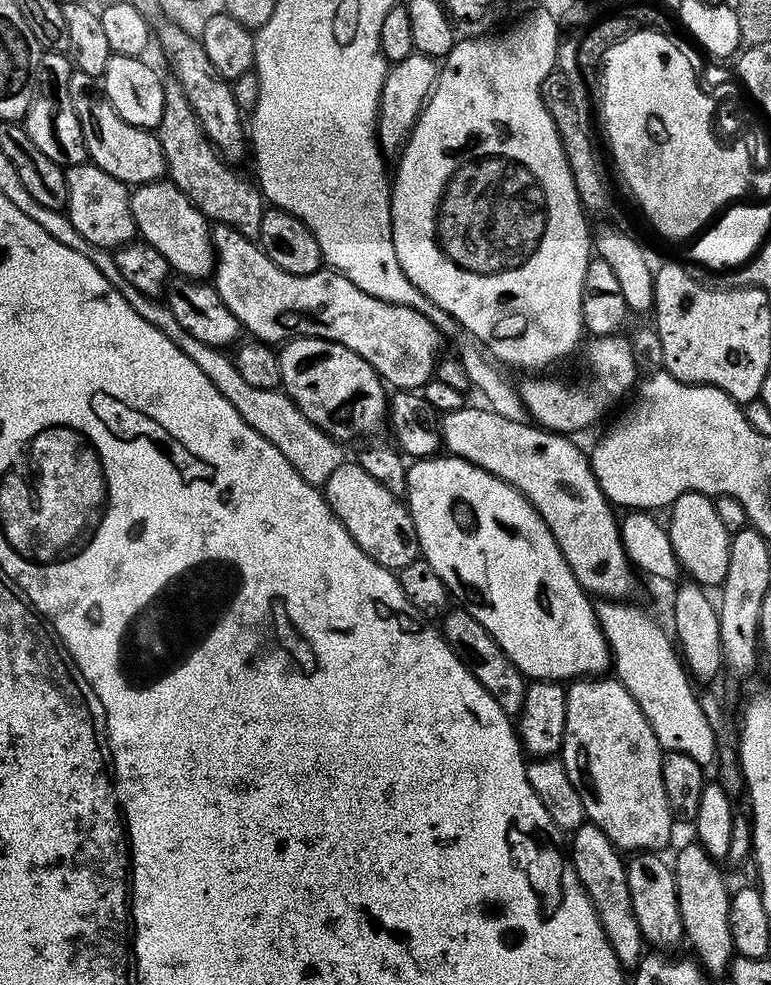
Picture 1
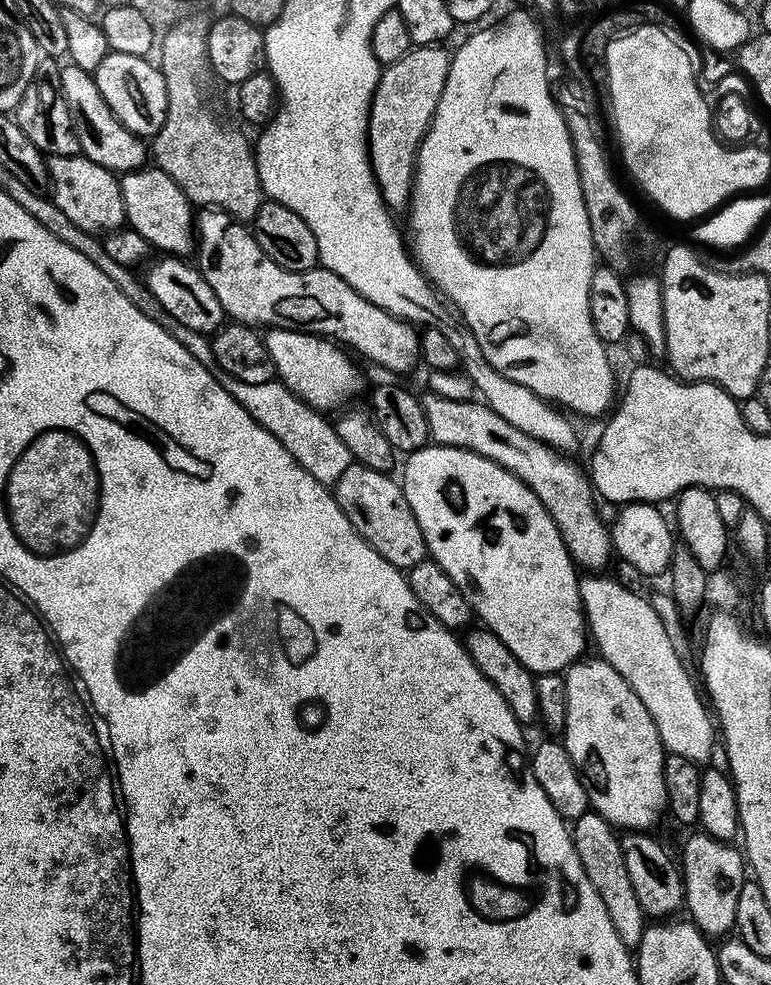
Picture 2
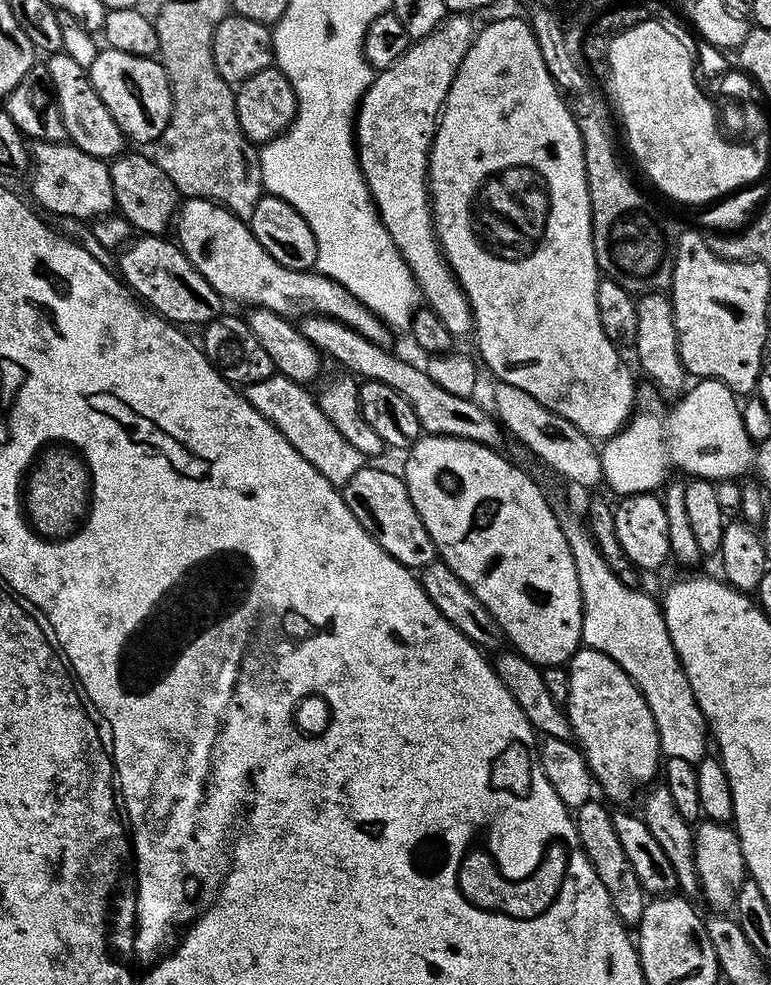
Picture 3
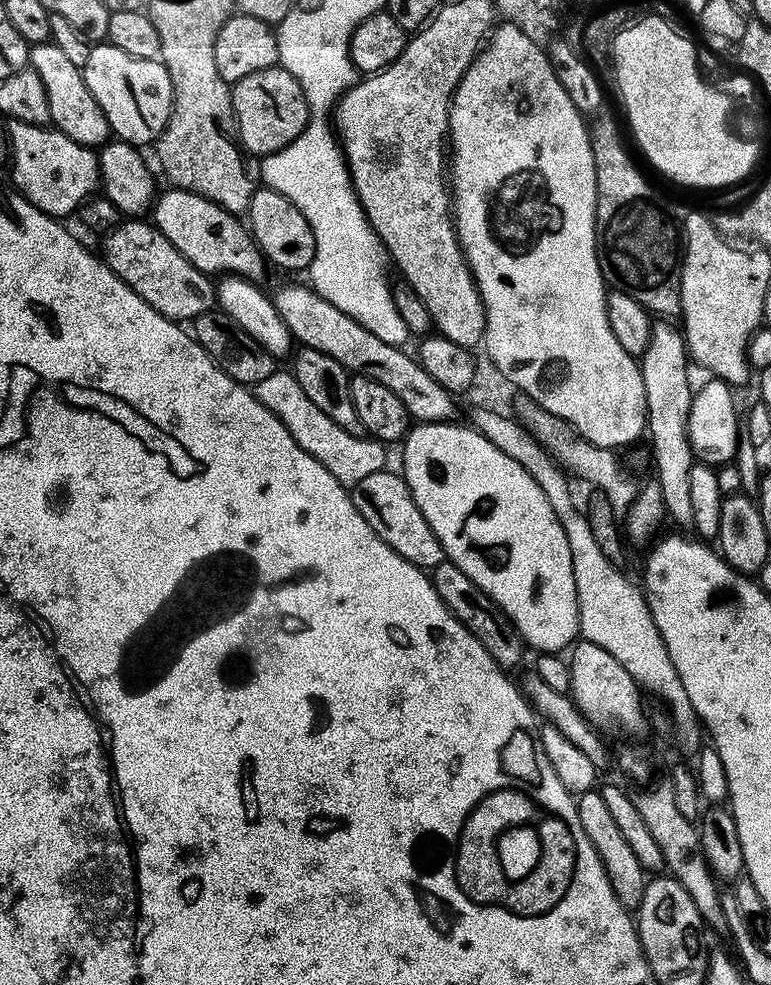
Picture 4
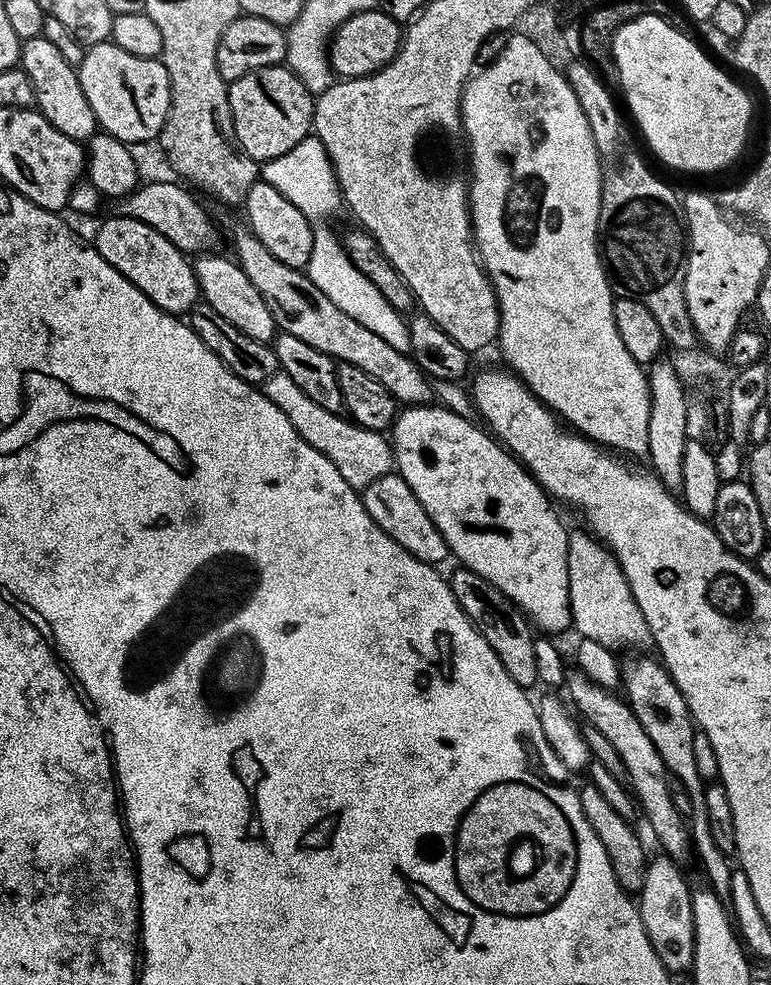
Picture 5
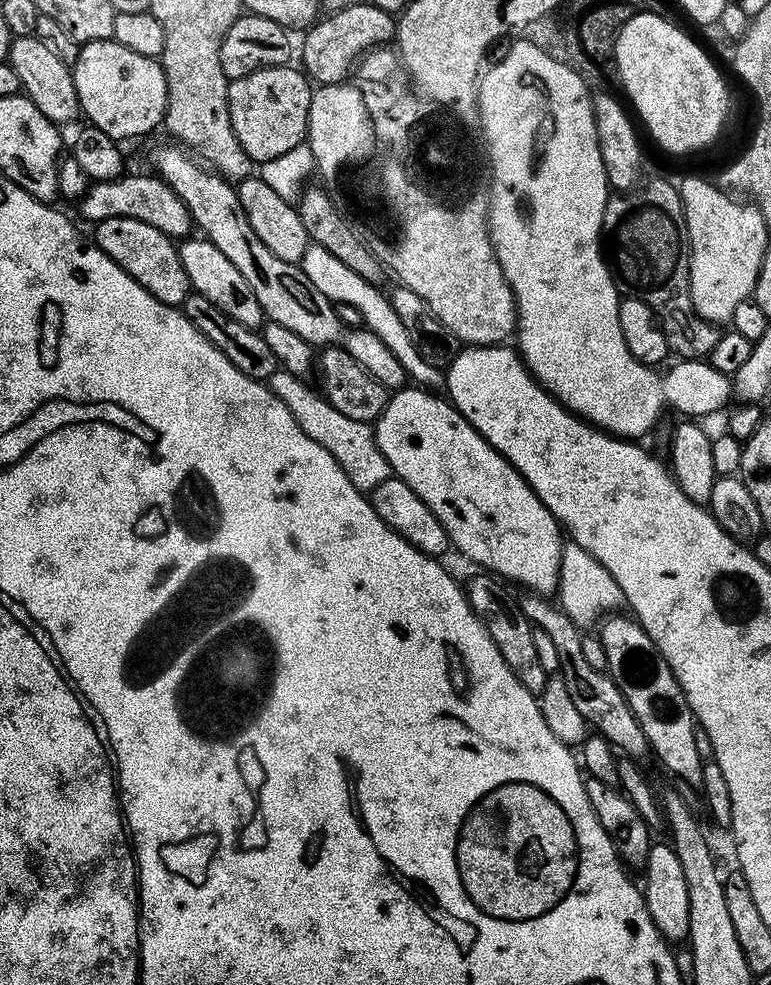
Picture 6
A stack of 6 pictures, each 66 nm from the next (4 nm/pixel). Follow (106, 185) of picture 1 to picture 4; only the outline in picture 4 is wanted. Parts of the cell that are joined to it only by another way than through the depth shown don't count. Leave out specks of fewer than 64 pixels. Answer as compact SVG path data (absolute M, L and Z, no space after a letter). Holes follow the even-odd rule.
M8 120L10 169L17 192L47 216L73 215L85 200L100 188L99 158L93 149L82 146L58 129L21 120Z

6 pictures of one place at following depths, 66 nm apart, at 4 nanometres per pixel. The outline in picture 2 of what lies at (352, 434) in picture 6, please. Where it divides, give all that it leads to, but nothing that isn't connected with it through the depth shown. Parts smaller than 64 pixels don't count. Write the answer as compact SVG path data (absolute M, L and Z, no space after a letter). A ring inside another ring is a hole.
M221 375L219 382L238 402L238 406L242 406L242 410L246 410L246 414L250 414L258 426L270 430L270 434L274 434L274 438L286 446L294 462L298 462L298 466L302 466L302 470L309 472L318 482L336 485L338 478L342 478L342 470L354 463L350 450L346 450L346 442L338 438L335 423L327 415L302 402L302 398L295 396L279 379L255 384L238 382L238 378Z

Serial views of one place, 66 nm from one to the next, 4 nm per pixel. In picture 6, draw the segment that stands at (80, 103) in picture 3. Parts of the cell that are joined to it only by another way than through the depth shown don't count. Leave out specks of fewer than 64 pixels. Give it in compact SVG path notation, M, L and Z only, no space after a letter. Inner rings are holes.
M18 36L8 45L7 63L18 74L23 95L28 96L42 114L57 126L65 126L81 115L78 90L74 86L72 68L58 54L53 54L37 36Z

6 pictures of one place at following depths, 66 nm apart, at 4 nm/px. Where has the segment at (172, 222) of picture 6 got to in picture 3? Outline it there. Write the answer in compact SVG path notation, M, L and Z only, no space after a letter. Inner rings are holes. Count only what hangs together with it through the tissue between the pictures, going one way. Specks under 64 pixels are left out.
M185 199L174 217L174 232L175 228L175 243L179 244L198 274L202 274L202 278L206 278L225 301L237 300L240 304L259 306L289 318L303 318L309 314L328 316L350 326L371 344L382 348L391 345L394 339L392 329L365 304L356 301L341 284L315 270L299 272L274 262L274 258L262 250L258 238L254 238L251 227L216 201Z

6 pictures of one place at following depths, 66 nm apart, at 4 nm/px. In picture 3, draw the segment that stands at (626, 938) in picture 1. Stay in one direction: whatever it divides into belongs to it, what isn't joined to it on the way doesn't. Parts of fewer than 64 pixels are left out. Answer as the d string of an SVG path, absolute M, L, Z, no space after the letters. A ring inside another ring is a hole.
M593 798L580 808L575 809L574 819L578 838L598 874L602 886L606 886L606 894L610 894L610 902L625 926L639 925L644 908L649 897L644 891L642 882L638 882L638 874L634 874L634 866L630 866L630 858L626 858L626 850L622 850L622 842L618 842L618 833L614 830L612 812L607 803L599 804L599 799Z

